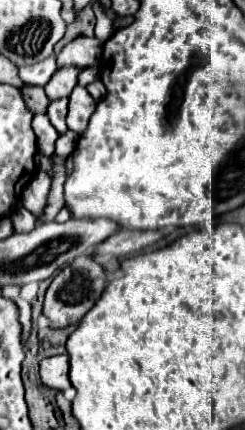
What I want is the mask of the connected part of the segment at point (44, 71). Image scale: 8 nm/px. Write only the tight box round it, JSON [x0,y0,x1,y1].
[20,56,56,86]

